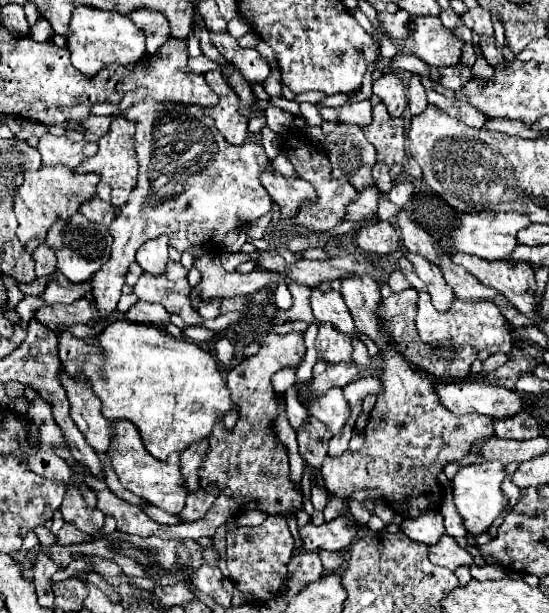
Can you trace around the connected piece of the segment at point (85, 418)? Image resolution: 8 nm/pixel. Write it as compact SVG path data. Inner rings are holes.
M62 373L60 377L62 377L62 385L64 385L66 393L68 393L70 417L72 417L72 421L76 423L76 427L80 429L80 433L84 435L86 443L88 443L88 445L94 449L94 453L100 457L100 461L102 461L102 471L104 471L104 481L106 481L106 485L110 487L110 491L112 491L114 495L118 495L120 499L128 501L130 505L136 505L136 507L140 507L140 509L148 507L148 501L144 501L142 497L132 495L128 489L120 487L120 483L118 483L118 479L116 479L116 473L112 471L112 463L110 463L110 457L108 457L108 449L110 449L110 443L112 443L112 435L116 435L116 433L114 433L114 425L112 425L108 419L104 419L104 415L100 413L100 399L98 399L98 397L94 395L94 391L84 383L84 377L82 377L82 375L78 375L76 379L68 379L68 375Z

